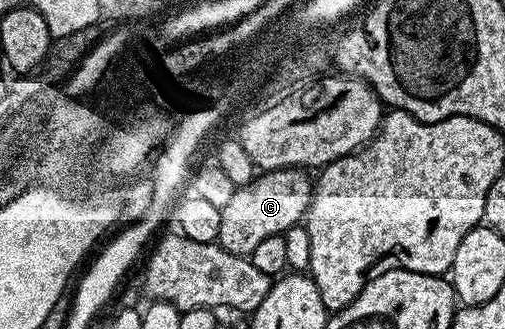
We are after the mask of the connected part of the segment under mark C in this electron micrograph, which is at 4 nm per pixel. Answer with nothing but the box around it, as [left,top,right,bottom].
[216,168,314,257]

